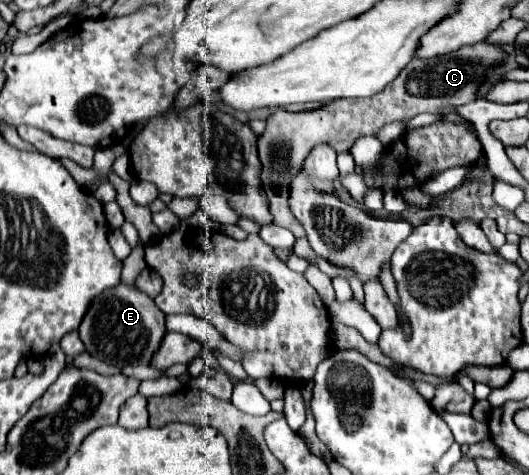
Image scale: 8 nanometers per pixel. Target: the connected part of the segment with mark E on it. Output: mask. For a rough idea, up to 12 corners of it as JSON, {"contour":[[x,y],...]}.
{"contour":[[135,286],[93,300],[87,352],[119,368],[151,364],[165,314]]}

